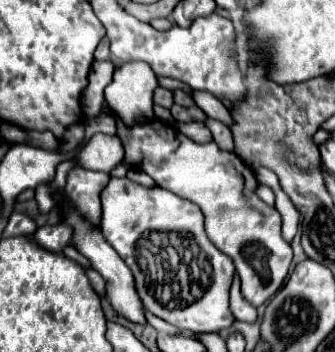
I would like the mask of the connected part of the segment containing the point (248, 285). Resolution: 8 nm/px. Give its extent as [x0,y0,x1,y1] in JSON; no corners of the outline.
[117,121,293,305]

